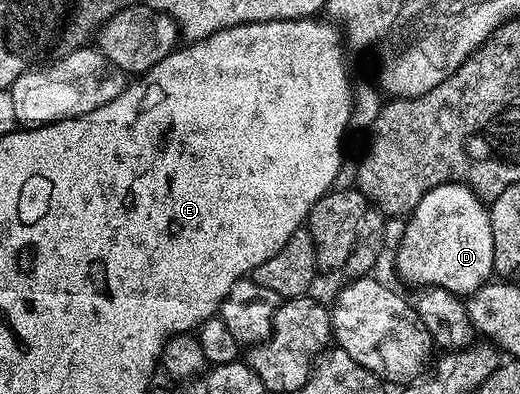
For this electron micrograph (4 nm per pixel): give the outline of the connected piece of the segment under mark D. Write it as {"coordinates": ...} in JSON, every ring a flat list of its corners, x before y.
{"coordinates":[[450,183,427,191,427,195,419,199,413,212,408,214,406,231,396,249,395,258,397,258,398,275,403,280,410,281,413,287,446,289,448,293,458,295,470,295,479,291,494,276,495,239,491,235,491,219,486,202,466,185]]}

